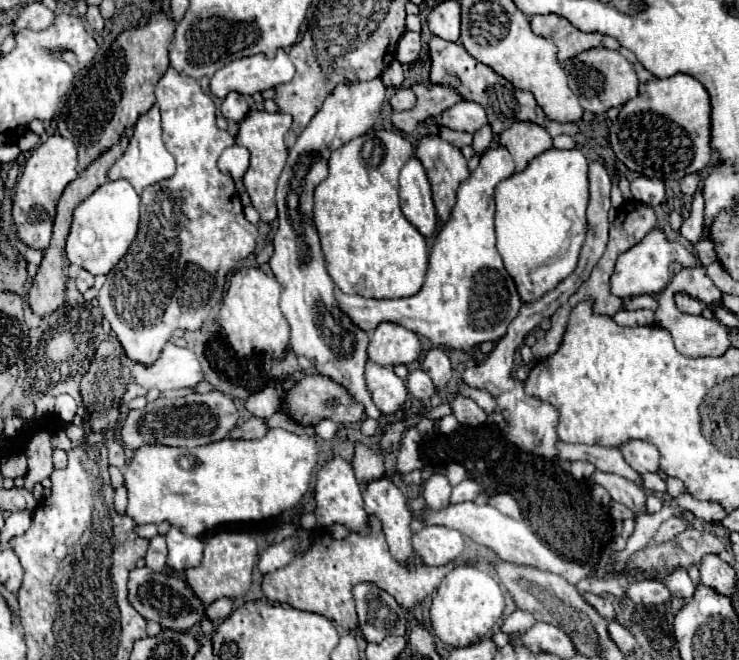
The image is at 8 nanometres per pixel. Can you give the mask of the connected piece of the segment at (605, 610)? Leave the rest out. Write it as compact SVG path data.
M584 593L584 599L604 617L604 619L608 619L608 621L612 621L614 617L616 617L616 613L614 613L614 607L612 607L612 603L608 601L608 599L604 599L604 597L598 597L598 595L592 595L592 593Z

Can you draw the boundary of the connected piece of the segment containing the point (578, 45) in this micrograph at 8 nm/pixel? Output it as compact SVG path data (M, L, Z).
M534 15L530 17L530 27L536 35L554 41L558 47L558 59L566 61L576 57L578 53L600 47L604 35L600 33L582 33L570 21L560 15Z

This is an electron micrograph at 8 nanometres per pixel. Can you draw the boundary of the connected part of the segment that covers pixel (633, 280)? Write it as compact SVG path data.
M654 229L652 233L648 233L638 245L634 245L632 249L628 249L626 253L622 253L616 261L616 269L614 275L610 277L610 293L614 293L620 299L628 299L628 297L638 297L638 295L654 295L664 291L669 284L668 265L673 262L679 262L683 267L690 268L696 265L696 259L692 255L692 251L688 251L684 245L680 243L670 243L664 235L664 231Z

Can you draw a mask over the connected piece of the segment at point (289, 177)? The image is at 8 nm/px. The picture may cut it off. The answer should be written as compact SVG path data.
M380 77L372 81L338 83L326 97L322 109L312 117L310 125L300 133L288 153L288 161L278 181L276 205L280 227L274 237L274 255L270 259L270 269L274 271L278 283L284 287L280 295L280 309L290 323L292 351L296 355L308 357L320 375L342 383L350 395L366 407L366 415L372 419L380 419L382 413L372 403L364 383L364 365L368 361L368 333L356 327L352 319L338 307L338 301L334 297L336 285L326 271L318 231L312 221L312 193L314 187L326 179L330 153L376 125L384 97L386 87Z

